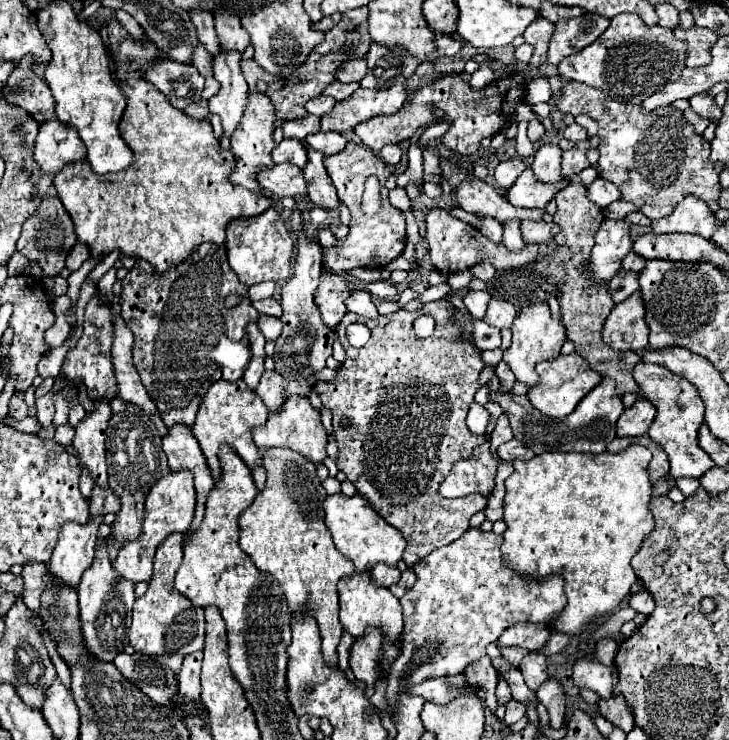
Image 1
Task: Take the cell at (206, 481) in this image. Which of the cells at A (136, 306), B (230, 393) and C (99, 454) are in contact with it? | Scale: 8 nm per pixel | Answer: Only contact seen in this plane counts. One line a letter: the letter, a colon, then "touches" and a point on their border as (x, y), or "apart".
A: touches (180, 423)
B: touches (201, 451)
C: apart

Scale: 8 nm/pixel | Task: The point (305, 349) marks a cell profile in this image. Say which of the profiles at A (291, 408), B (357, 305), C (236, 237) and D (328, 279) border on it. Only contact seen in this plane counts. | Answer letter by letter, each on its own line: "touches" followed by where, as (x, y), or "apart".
A: apart
B: apart
C: touches (292, 267)
D: touches (317, 306)

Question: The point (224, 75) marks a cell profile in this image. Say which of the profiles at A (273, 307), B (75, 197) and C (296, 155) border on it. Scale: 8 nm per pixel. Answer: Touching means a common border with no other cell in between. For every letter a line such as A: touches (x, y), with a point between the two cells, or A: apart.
A: apart
B: touches (223, 147)
C: apart

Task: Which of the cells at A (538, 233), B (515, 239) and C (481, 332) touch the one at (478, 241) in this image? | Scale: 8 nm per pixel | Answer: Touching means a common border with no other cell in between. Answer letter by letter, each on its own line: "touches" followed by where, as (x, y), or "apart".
A: touches (533, 242)
B: touches (510, 249)
C: apart

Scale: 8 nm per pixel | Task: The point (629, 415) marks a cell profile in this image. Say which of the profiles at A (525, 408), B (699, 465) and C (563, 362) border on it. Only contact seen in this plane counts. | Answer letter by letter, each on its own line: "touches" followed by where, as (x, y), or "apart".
A: touches (617, 422)
B: touches (655, 409)
C: apart

